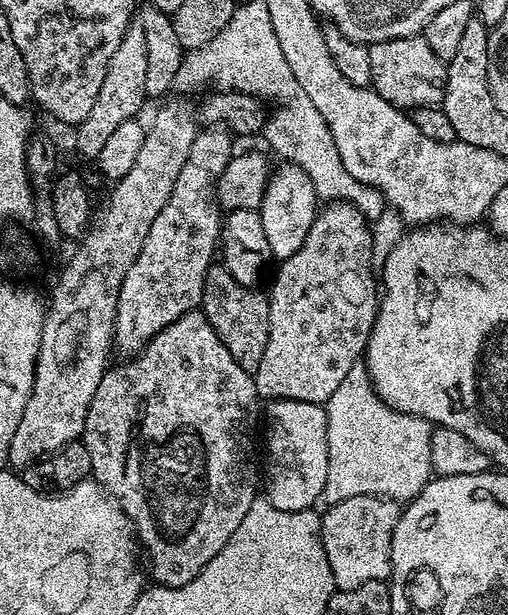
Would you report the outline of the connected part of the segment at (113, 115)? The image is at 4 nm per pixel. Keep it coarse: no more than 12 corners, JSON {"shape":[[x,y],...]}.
{"shape":[[129,25],[77,151],[95,159],[147,97],[146,38]]}

